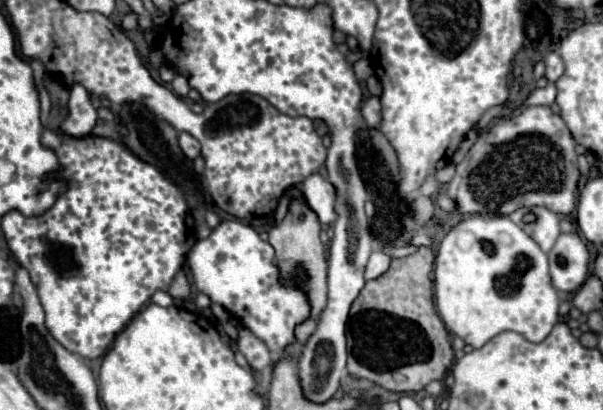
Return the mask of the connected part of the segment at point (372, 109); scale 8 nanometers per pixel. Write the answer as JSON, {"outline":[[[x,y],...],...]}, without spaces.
{"outline":[[[370,95],[364,103],[362,103],[362,117],[364,117],[364,121],[370,125],[370,127],[376,127],[378,123],[380,123],[380,119],[382,119],[382,115],[380,115],[380,101],[378,101],[378,97],[374,97],[374,95]]]}

